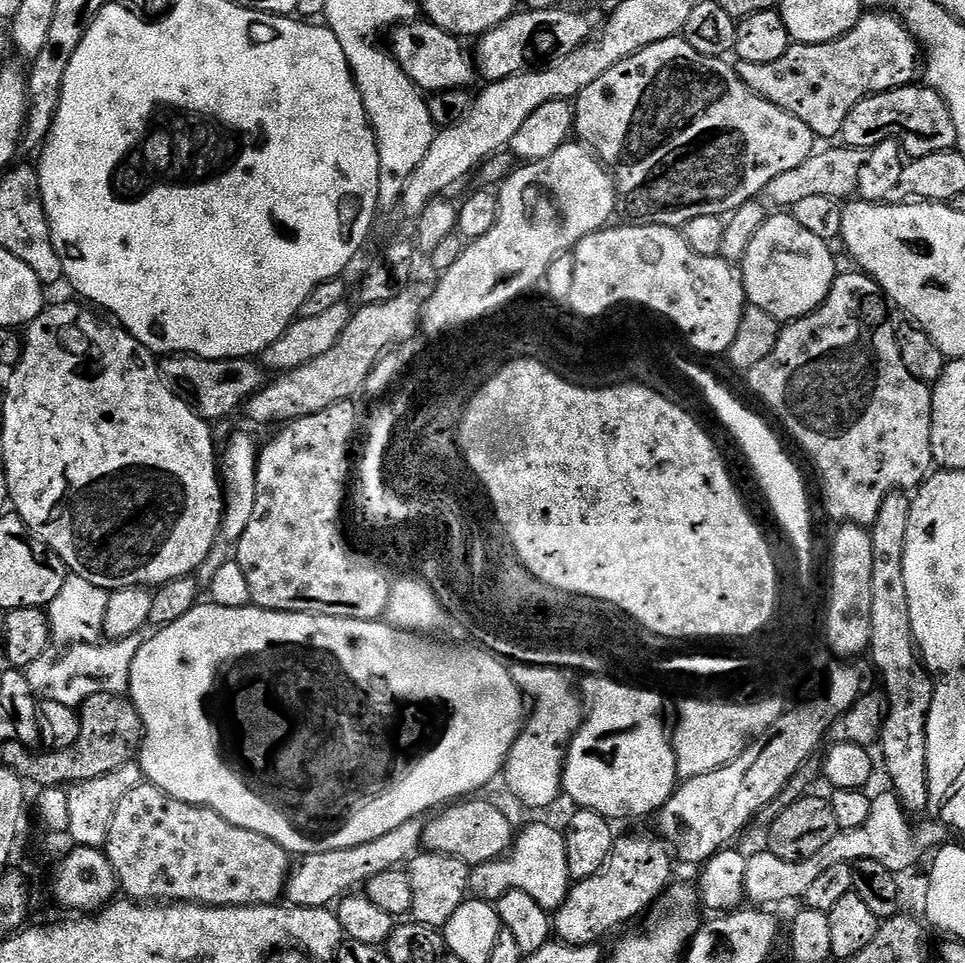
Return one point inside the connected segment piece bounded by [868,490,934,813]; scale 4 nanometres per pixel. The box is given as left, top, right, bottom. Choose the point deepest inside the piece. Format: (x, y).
(902, 740)

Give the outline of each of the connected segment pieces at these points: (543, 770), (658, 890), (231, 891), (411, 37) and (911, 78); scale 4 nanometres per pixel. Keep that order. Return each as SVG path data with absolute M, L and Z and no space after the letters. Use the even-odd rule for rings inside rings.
M516 664L511 669L512 678L522 689L530 701L530 715L525 719L516 741L504 759L502 781L528 808L548 808L556 799L562 796L562 781L564 779L564 754L572 737L580 729L582 723L582 708L580 700L568 681L569 673L558 668L534 668L531 664Z
M617 835L606 862L602 862L602 870L569 887L568 896L554 913L555 939L570 946L596 944L623 920L638 915L643 908L651 909L651 904L655 900L657 903L673 883L672 860L674 856L669 845L659 835Z
M141 782L128 790L118 802L114 810L113 818L110 820L108 837L102 847L102 851L108 856L110 866L116 875L116 883L119 891L127 899L133 902L191 902L194 904L207 904L214 908L241 908L251 904L275 904L281 899L284 884L288 880L290 871L290 853L278 842L266 838L262 834L254 834L254 830L242 830L242 826L234 826L209 808L203 808L200 804L187 804L170 794L166 794L158 786L147 782Z
M417 18L407 24L397 24L391 29L390 36L392 36L390 51L398 66L402 66L404 73L425 93L445 92L455 88L471 89L472 83L478 80L469 49L467 52L457 37L428 23L427 19Z
M872 10L861 15L860 21L842 38L822 42L821 44L792 43L778 58L778 62L746 62L738 64L740 80L754 95L766 102L794 114L794 118L802 118L806 126L818 138L824 136L839 137L846 118L850 118L850 110L858 106L868 96L877 96L895 88L906 88L917 83L916 75L922 72L922 49L916 42L912 31L898 16L883 10Z

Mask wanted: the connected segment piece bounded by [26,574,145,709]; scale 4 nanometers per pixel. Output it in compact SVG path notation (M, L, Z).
M70 574L62 590L58 590L58 598L54 598L54 602L48 605L46 611L50 640L42 658L38 658L38 662L34 662L26 670L30 686L40 700L62 702L62 706L79 709L86 698L94 698L94 694L119 696L128 692L130 670L145 637L138 635L104 642L103 627L108 593L107 589L94 586L81 576Z

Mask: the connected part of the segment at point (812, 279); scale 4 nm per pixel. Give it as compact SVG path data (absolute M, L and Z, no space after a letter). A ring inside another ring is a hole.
M772 214L754 234L742 261L744 293L753 308L766 310L778 322L800 320L830 294L838 267L829 241L810 234L790 214Z

